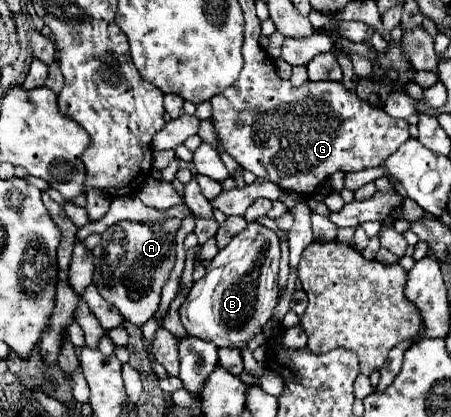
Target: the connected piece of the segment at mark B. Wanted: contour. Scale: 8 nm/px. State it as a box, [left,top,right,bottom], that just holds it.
[180,223,280,347]

